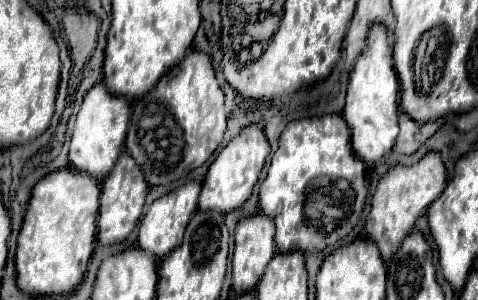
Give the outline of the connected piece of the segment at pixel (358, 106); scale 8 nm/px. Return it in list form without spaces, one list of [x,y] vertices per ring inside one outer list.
[[[373,22],[367,28],[363,50],[349,74],[347,98],[343,108],[343,120],[347,120],[347,126],[351,128],[351,144],[359,160],[375,164],[381,160],[383,154],[391,150],[399,134],[397,114],[399,114],[399,80],[393,62],[393,34],[387,30],[387,26]]]

